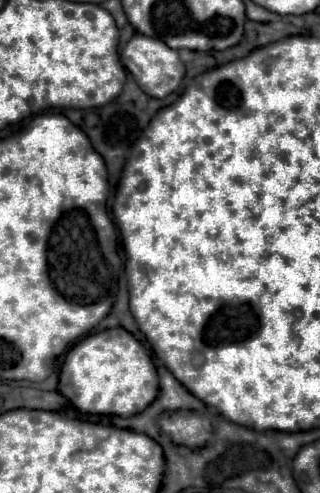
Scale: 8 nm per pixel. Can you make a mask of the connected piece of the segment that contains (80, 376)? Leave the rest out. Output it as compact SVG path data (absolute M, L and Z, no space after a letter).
M110 328L78 342L62 364L58 390L80 412L136 416L158 394L158 374L144 346L124 328Z

